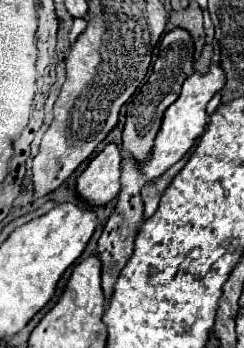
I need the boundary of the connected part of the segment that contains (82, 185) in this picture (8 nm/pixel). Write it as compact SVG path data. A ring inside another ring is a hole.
M110 143L96 155L76 181L76 191L88 207L102 207L110 203L120 191L120 147Z

